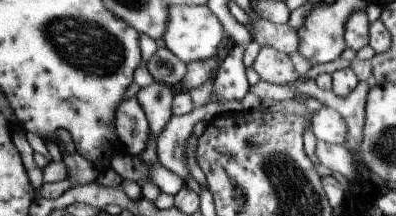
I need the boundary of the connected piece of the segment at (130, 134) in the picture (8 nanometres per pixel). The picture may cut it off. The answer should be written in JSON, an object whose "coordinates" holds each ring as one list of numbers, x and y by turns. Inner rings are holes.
{"coordinates":[[137,96,129,97,120,104,116,116,116,129,120,148,130,154,141,155,150,143,150,124]]}

